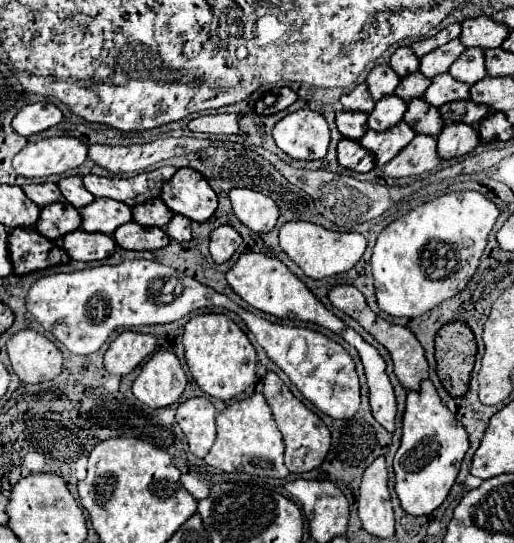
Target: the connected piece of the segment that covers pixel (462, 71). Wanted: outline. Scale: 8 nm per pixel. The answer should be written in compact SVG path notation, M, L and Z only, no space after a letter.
M479 47L465 49L457 57L457 61L449 67L449 75L453 79L461 79L461 83L467 83L467 85L475 85L479 79L485 79L487 71L485 71L483 49Z

